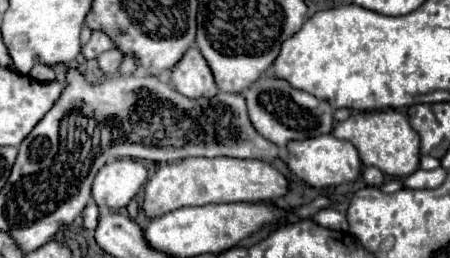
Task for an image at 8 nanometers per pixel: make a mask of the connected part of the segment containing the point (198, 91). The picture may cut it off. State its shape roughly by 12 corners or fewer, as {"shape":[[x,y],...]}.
{"shape":[[194,44],[170,70],[170,82],[188,98],[218,92]]}

